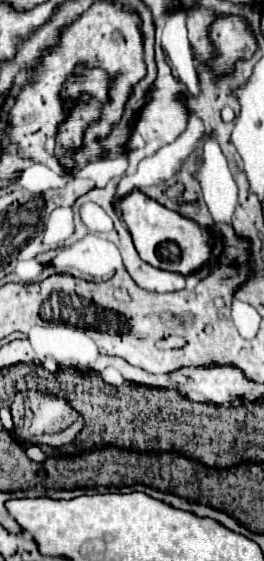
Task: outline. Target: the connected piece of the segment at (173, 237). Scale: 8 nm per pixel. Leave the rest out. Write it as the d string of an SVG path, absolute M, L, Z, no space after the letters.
M134 189L128 195L116 199L116 209L134 239L134 247L138 255L152 267L188 275L210 263L210 255L212 255L212 247L208 245L210 231L200 229L194 221L166 209L164 205L156 203L142 191Z

